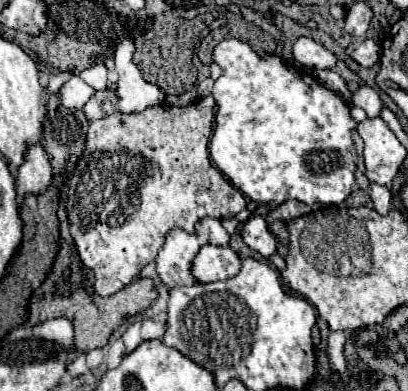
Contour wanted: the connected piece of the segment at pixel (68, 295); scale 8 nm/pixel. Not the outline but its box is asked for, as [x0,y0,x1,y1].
[28,199,157,353]

